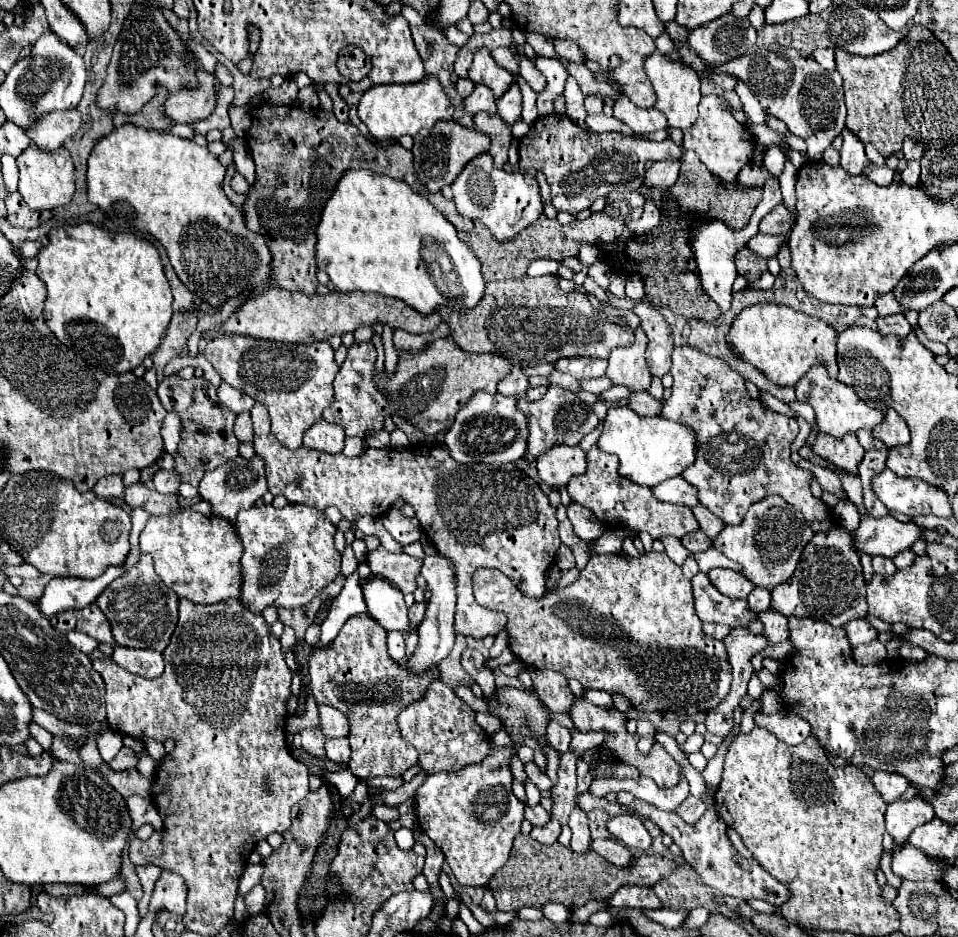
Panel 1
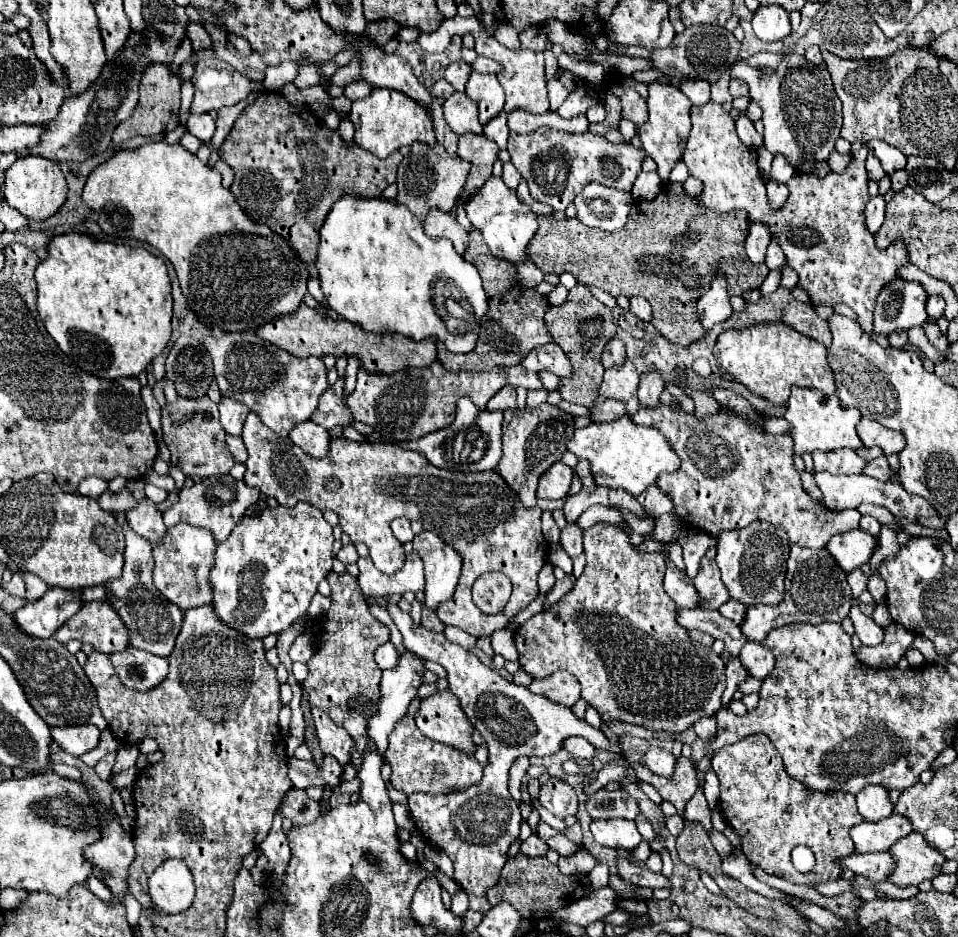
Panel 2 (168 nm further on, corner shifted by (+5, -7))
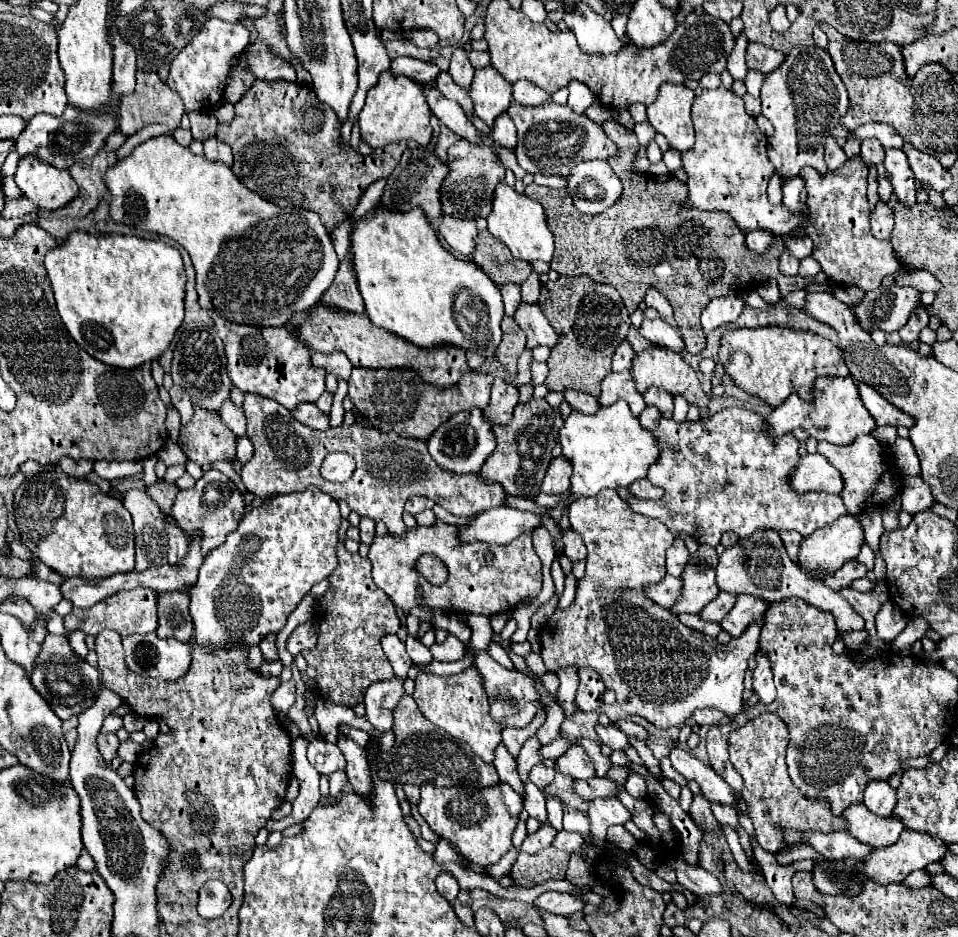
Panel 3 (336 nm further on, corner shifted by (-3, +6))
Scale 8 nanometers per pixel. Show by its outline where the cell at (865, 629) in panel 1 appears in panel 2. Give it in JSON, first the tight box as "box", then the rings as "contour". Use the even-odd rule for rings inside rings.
{"box":[850,599,884,647],"contour":[[[854,599],[850,609],[850,619],[852,619],[854,631],[856,631],[858,639],[862,641],[862,645],[868,645],[868,647],[880,645],[882,639],[884,639],[884,629],[878,627],[870,617],[862,615],[859,604],[858,599]]]}

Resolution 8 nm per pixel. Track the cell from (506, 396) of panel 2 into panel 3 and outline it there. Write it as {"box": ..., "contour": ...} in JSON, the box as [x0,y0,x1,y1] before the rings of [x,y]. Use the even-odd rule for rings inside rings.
{"box":[484,378,518,424],"contour":[[[494,378],[490,404],[484,408],[484,418],[492,424],[508,424],[516,404],[518,404],[518,388],[514,384],[504,382],[502,378]]]}

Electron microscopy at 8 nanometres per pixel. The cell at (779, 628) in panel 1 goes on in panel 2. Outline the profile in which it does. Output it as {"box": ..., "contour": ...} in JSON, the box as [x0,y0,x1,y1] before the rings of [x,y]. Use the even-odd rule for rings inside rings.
{"box":[740,641,774,679],"contour":[[[746,641],[744,649],[740,651],[740,661],[750,671],[750,675],[758,679],[764,679],[774,669],[772,651],[758,641]]]}

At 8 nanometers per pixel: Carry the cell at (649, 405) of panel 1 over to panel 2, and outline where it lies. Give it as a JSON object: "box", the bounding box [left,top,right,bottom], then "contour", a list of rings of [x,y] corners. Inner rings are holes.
{"box":[592,399,624,421],"contour":[[[606,399],[604,403],[596,405],[592,411],[592,419],[594,421],[616,421],[618,417],[624,417],[624,401],[616,401],[616,399]]]}

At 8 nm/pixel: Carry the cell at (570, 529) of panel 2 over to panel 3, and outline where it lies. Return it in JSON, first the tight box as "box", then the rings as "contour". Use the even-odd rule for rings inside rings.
{"box":[564,530,586,562],"contour":[[[574,530],[564,532],[564,556],[568,556],[570,562],[580,562],[586,558],[584,542]]]}

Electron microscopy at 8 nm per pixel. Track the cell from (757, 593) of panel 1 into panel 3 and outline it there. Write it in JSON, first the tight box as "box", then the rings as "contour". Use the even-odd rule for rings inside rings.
{"box":[700,592,736,624],"contour":[[[720,592],[702,612],[700,612],[700,618],[706,620],[706,622],[714,622],[714,624],[720,624],[722,618],[732,610],[736,602],[736,594],[728,594],[728,592]]]}

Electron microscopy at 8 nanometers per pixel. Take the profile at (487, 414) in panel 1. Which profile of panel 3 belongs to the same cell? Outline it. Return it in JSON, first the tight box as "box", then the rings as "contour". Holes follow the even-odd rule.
{"box":[428,408,496,474],"contour":[[[480,408],[454,414],[428,438],[430,456],[436,460],[436,464],[440,464],[440,468],[446,468],[446,472],[454,472],[454,474],[480,472],[484,460],[492,454],[494,448],[496,448],[494,434],[490,432],[490,424],[484,420]]]}

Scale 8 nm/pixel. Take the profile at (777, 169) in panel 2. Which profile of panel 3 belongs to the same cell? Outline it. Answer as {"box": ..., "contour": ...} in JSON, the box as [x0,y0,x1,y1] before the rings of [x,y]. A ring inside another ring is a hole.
{"box":[767,174,782,204],"contour":[[[774,174],[771,176],[767,188],[768,199],[773,204],[781,204],[782,203],[782,190],[781,190],[782,179],[778,174]]]}

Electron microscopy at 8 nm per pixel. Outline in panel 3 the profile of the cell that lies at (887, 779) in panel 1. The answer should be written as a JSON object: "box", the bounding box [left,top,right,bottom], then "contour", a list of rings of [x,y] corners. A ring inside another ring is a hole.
{"box":[864,780,896,818],"contour":[[[874,780],[864,790],[864,804],[872,814],[886,818],[896,806],[896,790],[884,780]]]}

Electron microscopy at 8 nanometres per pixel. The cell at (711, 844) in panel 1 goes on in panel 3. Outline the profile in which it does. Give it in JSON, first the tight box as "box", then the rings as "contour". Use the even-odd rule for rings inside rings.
{"box":[574,778,616,800],"contour":[[[588,778],[588,780],[576,780],[574,782],[574,792],[584,798],[584,800],[594,800],[594,798],[606,798],[606,796],[616,796],[616,782],[606,780],[606,778]]]}

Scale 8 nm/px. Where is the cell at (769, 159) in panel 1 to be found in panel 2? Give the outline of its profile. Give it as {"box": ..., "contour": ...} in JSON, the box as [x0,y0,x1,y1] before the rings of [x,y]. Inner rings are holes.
{"box":[766,181,788,209],"contour":[[[768,181],[766,183],[768,187],[768,199],[770,199],[770,205],[772,209],[778,209],[784,205],[786,197],[788,197],[788,187],[786,183],[778,183],[778,181]]]}

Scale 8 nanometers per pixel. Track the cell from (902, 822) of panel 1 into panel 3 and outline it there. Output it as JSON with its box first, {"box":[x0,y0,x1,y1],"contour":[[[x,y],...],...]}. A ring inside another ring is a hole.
{"box":[842,804,904,848],"contour":[[[852,804],[842,812],[842,818],[848,824],[848,832],[860,840],[862,844],[868,844],[872,848],[886,848],[892,846],[900,832],[904,830],[902,822],[894,816],[888,818],[880,818],[872,812],[868,812],[868,808],[864,804]]]}

